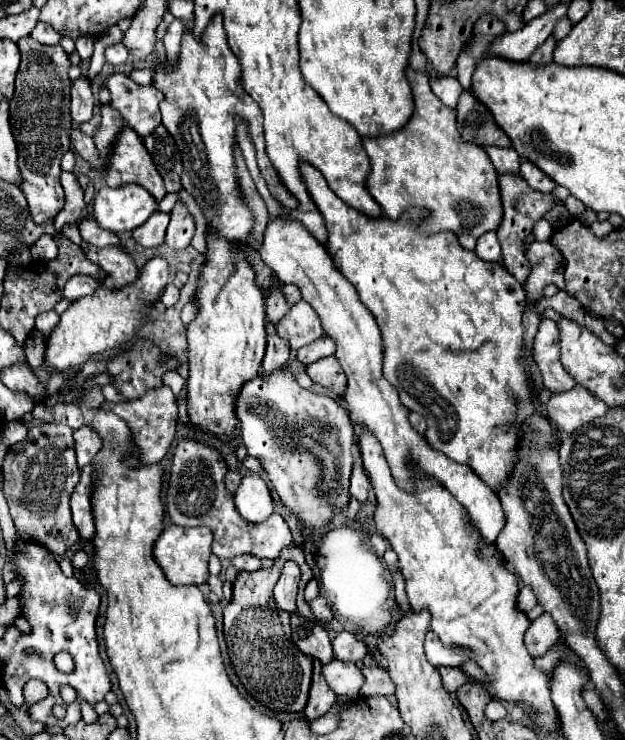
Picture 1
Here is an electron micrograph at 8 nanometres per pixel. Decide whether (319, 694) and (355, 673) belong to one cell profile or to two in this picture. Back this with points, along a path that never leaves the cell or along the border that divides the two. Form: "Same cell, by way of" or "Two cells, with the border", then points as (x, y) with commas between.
Two cells, with the border (322, 665), (321, 672), (323, 678), (326, 680), (326, 683), (330, 686), (330, 689), (334, 691), (334, 693), (337, 694), (337, 696)

